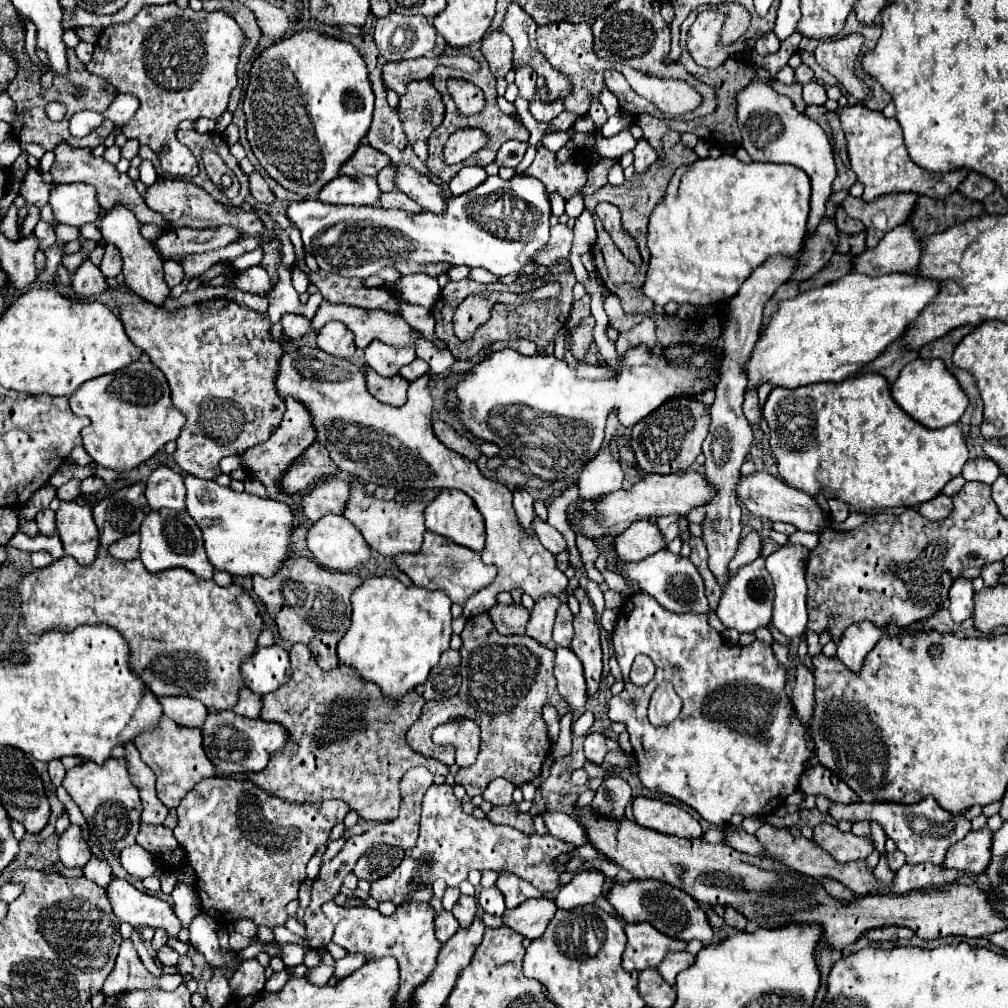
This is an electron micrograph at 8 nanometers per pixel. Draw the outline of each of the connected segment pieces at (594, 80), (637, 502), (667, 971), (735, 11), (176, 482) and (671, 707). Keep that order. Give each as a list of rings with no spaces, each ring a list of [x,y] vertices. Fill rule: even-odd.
[[[555,22],[555,24],[547,24],[547,26],[539,26],[537,28],[537,44],[539,44],[539,52],[543,52],[543,56],[551,62],[553,68],[571,76],[573,94],[563,100],[565,110],[575,112],[579,116],[587,114],[591,92],[597,96],[599,90],[603,88],[603,64],[605,64],[605,60],[597,58],[593,52],[591,26],[587,22],[581,22],[581,24]]]
[[[687,470],[681,474],[645,474],[637,484],[633,484],[629,490],[617,490],[613,494],[607,494],[603,500],[599,502],[587,502],[581,508],[589,510],[589,514],[581,514],[575,512],[575,520],[573,520],[573,528],[579,530],[583,536],[587,538],[603,538],[603,536],[617,536],[621,532],[625,532],[633,522],[639,520],[649,520],[649,518],[657,518],[663,514],[683,514],[687,516],[691,508],[695,506],[705,506],[709,504],[709,500],[715,496],[715,488],[709,486],[709,482],[705,480],[703,474],[699,474],[697,470]]]
[[[671,952],[663,958],[663,962],[657,966],[657,970],[659,970],[659,974],[663,976],[663,980],[667,984],[675,986],[675,976],[681,970],[689,968],[693,962],[695,962],[695,956],[691,956],[689,952]]]
[[[739,2],[723,4],[723,12],[727,12],[727,24],[723,26],[723,40],[721,42],[729,44],[729,42],[735,42],[739,36],[743,36],[743,32],[749,28],[751,14]]]
[[[159,466],[147,480],[145,496],[153,510],[159,510],[159,508],[171,508],[177,512],[185,510],[183,476],[173,472],[167,466]]]
[[[661,682],[649,704],[649,722],[653,726],[665,726],[673,722],[681,712],[681,698],[675,694],[671,682]]]

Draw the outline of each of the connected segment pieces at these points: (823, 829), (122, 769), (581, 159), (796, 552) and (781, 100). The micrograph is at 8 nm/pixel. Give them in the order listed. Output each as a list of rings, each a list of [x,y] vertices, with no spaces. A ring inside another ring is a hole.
[[[825,822],[813,828],[813,842],[829,852],[837,862],[867,858],[873,850],[871,838],[859,838],[851,832],[841,832],[837,826]]]
[[[109,758],[103,766],[83,762],[81,766],[67,770],[63,786],[81,808],[89,832],[99,844],[113,846],[117,850],[135,844],[141,816],[141,798],[137,788],[131,784],[131,776],[123,758]]]
[[[545,146],[537,150],[533,164],[523,172],[545,184],[547,196],[557,192],[565,200],[575,196],[587,182],[587,152],[577,152],[567,158],[565,164],[557,164],[557,156]]]
[[[787,542],[785,546],[779,546],[777,552],[773,552],[769,558],[767,558],[767,570],[773,578],[773,584],[775,584],[775,602],[773,602],[773,624],[775,628],[781,632],[781,634],[789,634],[789,638],[801,638],[805,628],[807,628],[807,584],[805,584],[805,568],[807,568],[807,554],[809,550],[805,546],[799,546],[799,544],[791,544]]]
[[[793,32],[789,38],[781,42],[781,48],[775,54],[771,56],[759,56],[757,52],[751,54],[751,62],[757,72],[757,78],[751,82],[751,86],[747,86],[737,96],[737,118],[739,118],[739,128],[741,128],[741,146],[749,152],[753,160],[791,164],[791,166],[801,168],[811,178],[811,188],[813,188],[811,212],[809,212],[807,234],[805,234],[805,238],[809,238],[823,218],[825,202],[831,196],[831,184],[837,176],[837,168],[833,162],[833,148],[829,144],[827,134],[817,122],[813,122],[801,112],[795,112],[795,106],[791,104],[791,100],[787,96],[777,94],[769,86],[775,74],[787,64],[791,54],[795,54],[799,40],[801,40],[801,32]]]

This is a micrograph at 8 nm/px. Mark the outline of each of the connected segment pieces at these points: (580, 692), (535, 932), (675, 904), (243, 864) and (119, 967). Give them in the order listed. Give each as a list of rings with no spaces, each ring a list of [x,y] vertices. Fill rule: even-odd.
[[[559,646],[555,652],[557,652],[555,656],[557,690],[567,704],[575,708],[583,708],[583,704],[587,702],[587,684],[581,662],[569,648]]]
[[[537,898],[537,900],[527,900],[523,902],[519,908],[515,910],[507,910],[503,914],[503,922],[519,932],[523,938],[529,938],[529,940],[535,940],[539,936],[543,936],[549,920],[555,916],[557,912],[557,906],[555,902],[551,900],[543,900],[543,898]]]
[[[649,878],[649,880],[629,880],[625,884],[613,882],[607,892],[607,900],[625,922],[649,922],[659,932],[685,942],[697,938],[703,944],[709,944],[713,940],[713,930],[707,922],[705,910],[689,894],[661,880]]]
[[[211,776],[199,782],[179,804],[179,822],[173,828],[177,842],[187,852],[187,862],[195,870],[195,890],[201,908],[215,922],[235,922],[241,918],[253,920],[257,926],[285,926],[289,914],[285,910],[289,900],[297,900],[301,882],[305,880],[305,866],[319,846],[329,844],[329,834],[335,824],[343,822],[349,808],[343,800],[325,800],[317,804],[287,804],[269,796],[249,780]]]
[[[123,940],[119,956],[117,956],[115,972],[111,972],[111,976],[107,978],[107,984],[103,984],[101,992],[105,996],[115,996],[117,992],[123,992],[123,990],[131,992],[131,990],[137,990],[137,988],[149,990],[149,988],[154,987],[171,992],[181,983],[183,983],[183,977],[178,973],[164,974],[159,978],[149,974],[145,970],[143,962],[139,960],[133,942]]]

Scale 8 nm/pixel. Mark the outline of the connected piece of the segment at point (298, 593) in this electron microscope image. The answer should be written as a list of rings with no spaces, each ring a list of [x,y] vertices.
[[[289,556],[271,576],[253,576],[253,590],[263,600],[269,616],[277,622],[283,640],[309,646],[323,670],[339,666],[337,642],[351,624],[351,592],[361,584],[361,578],[349,572],[331,572],[309,558]]]

